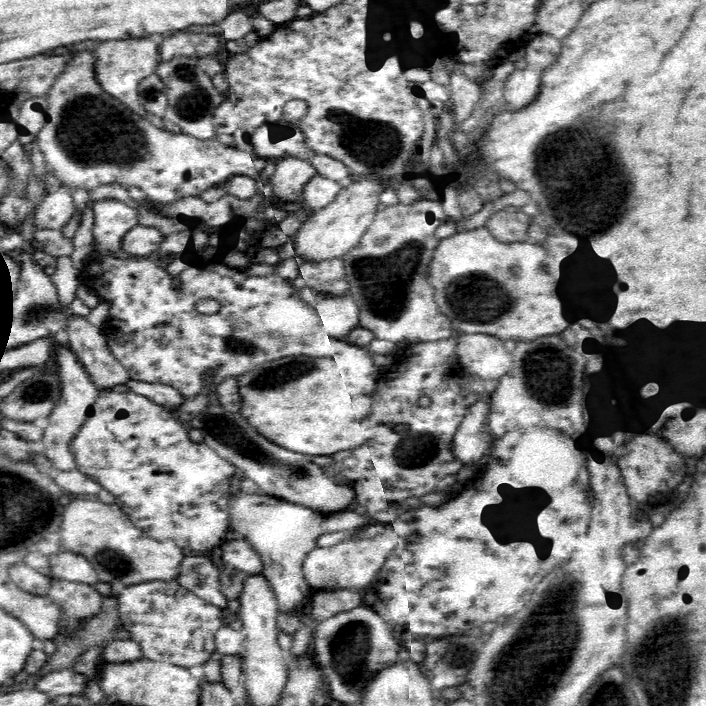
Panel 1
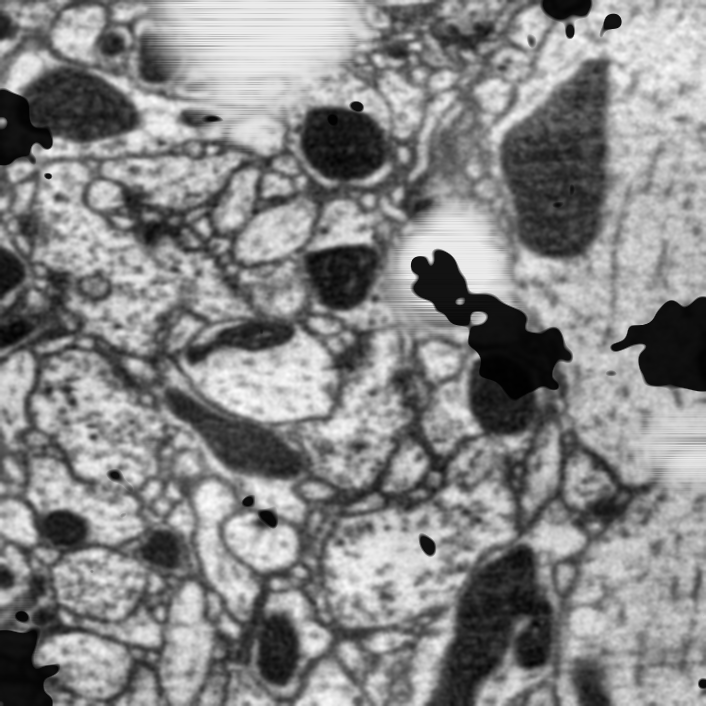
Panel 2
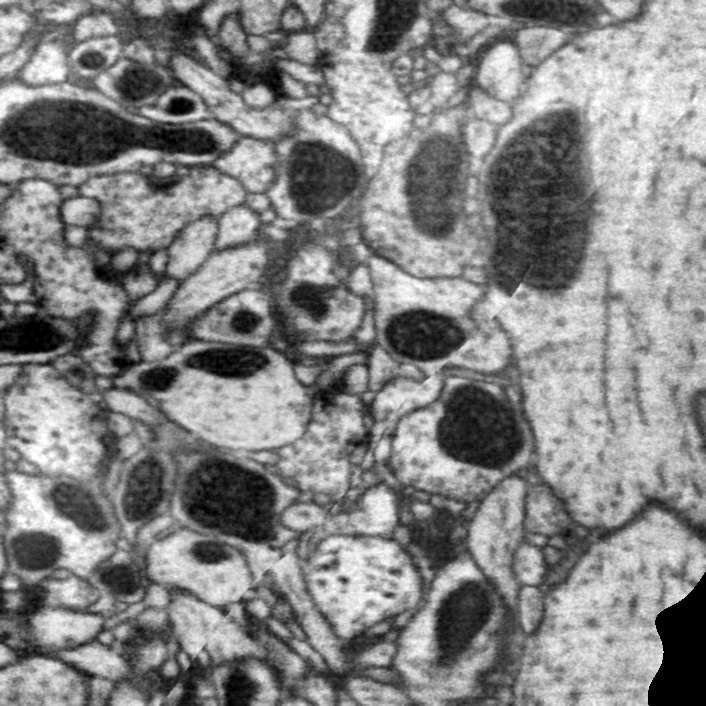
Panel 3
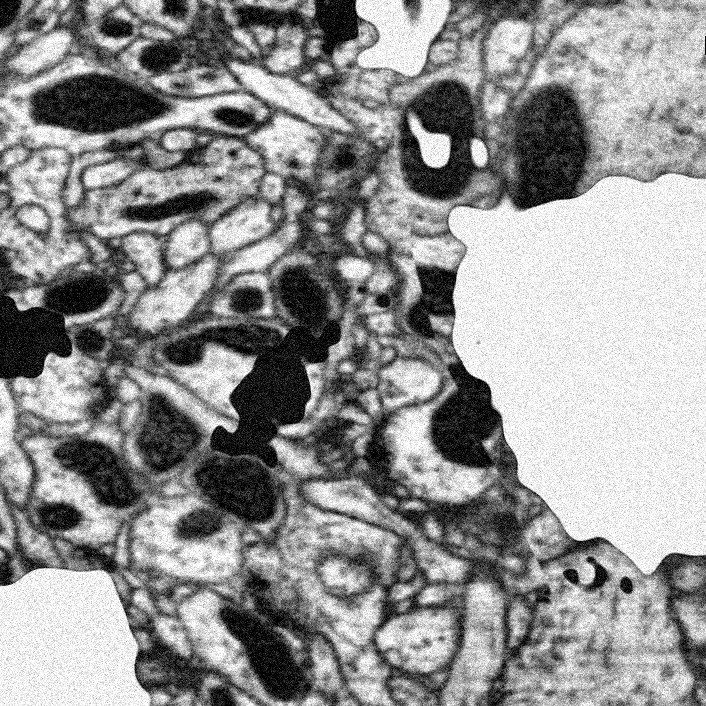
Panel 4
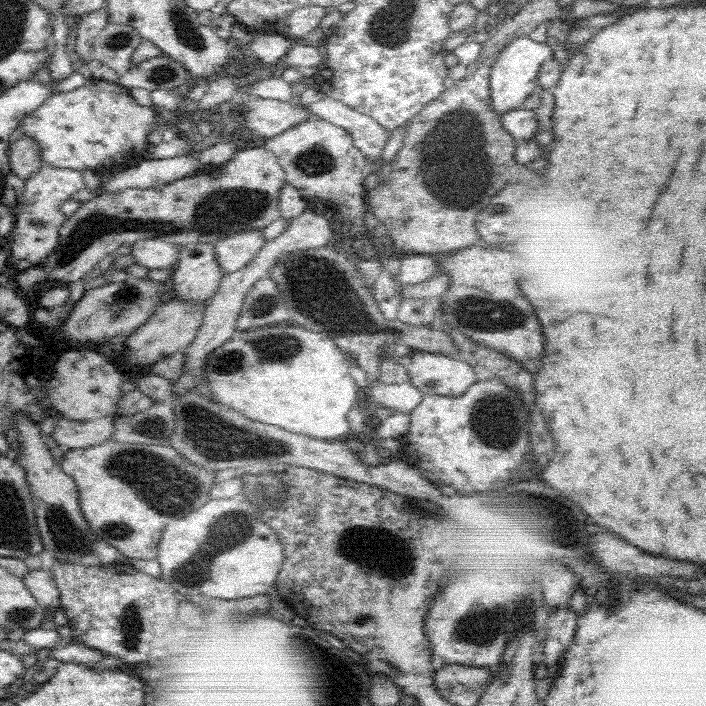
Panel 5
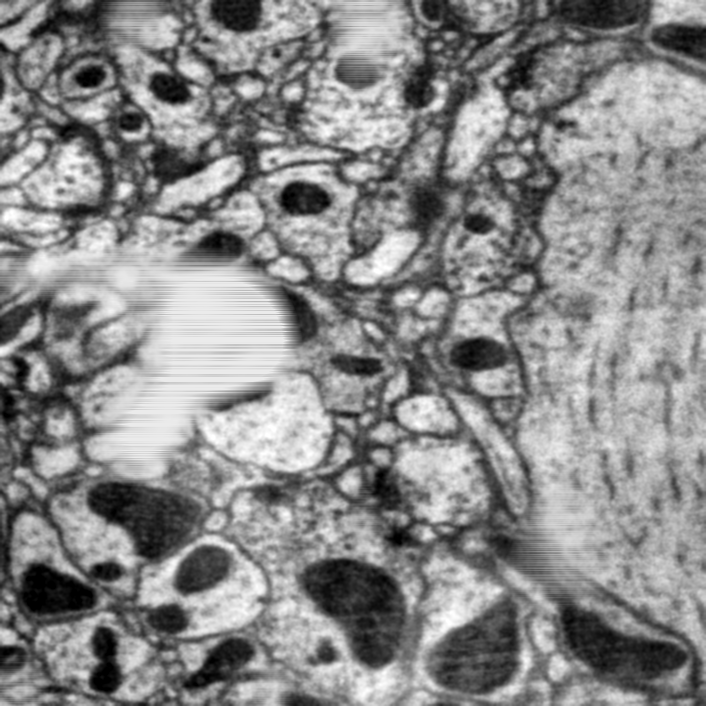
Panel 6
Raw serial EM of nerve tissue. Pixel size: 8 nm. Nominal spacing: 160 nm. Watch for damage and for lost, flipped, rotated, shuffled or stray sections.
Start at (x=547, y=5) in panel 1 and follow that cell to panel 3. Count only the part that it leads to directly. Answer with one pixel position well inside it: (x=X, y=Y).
(x=500, y=70)

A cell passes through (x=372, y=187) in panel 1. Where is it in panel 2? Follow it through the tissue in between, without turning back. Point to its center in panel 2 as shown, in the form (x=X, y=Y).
(x=276, y=232)

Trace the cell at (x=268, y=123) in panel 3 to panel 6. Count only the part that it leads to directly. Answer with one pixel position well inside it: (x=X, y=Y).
(x=359, y=171)

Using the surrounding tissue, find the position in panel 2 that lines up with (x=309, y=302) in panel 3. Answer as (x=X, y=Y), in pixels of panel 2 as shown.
(x=341, y=275)

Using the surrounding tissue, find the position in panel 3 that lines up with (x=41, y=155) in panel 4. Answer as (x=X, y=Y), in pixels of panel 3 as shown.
(x=25, y=189)

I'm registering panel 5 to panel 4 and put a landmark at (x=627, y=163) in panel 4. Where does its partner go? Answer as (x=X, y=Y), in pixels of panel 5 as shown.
(x=649, y=165)

